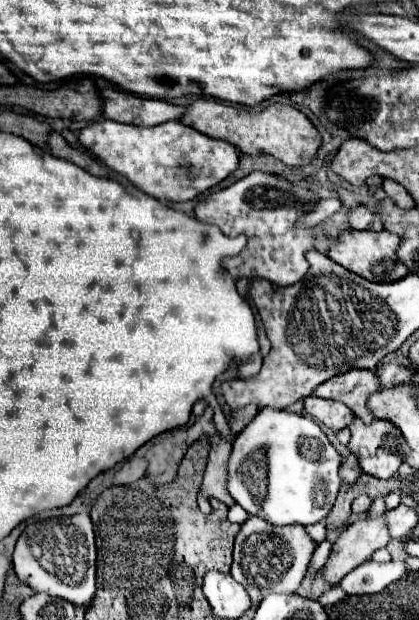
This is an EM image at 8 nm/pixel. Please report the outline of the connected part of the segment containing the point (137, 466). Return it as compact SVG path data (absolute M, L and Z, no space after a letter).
M129 459L127 463L123 463L123 467L115 473L113 477L113 485L127 485L133 481L139 481L145 475L145 459Z

